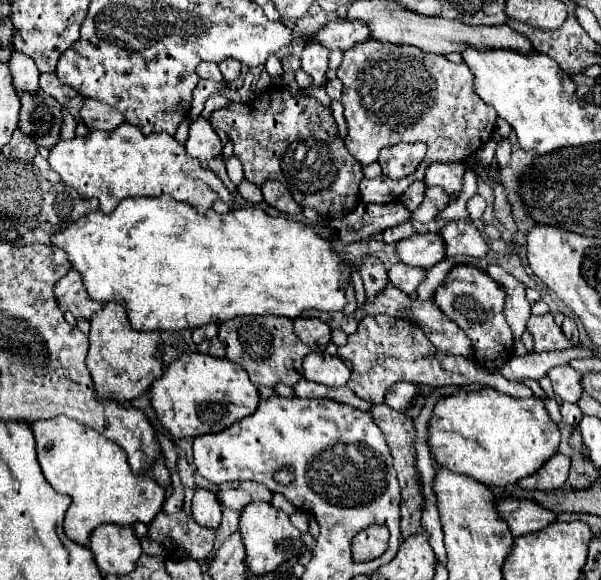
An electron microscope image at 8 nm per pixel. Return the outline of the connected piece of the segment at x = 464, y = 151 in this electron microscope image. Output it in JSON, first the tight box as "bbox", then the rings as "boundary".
{"bbox":[337,41,497,203],"boundary":[[[365,41],[349,49],[343,57],[337,77],[343,83],[343,107],[347,119],[345,147],[361,163],[371,165],[383,147],[399,141],[423,141],[427,143],[427,154],[419,165],[419,175],[409,175],[401,181],[389,177],[375,177],[361,181],[361,201],[365,203],[393,203],[413,181],[425,181],[425,169],[431,163],[457,163],[475,155],[493,137],[497,125],[497,113],[473,91],[473,73],[467,63],[451,63],[443,55],[425,53],[411,45],[393,45],[381,41]]]}

